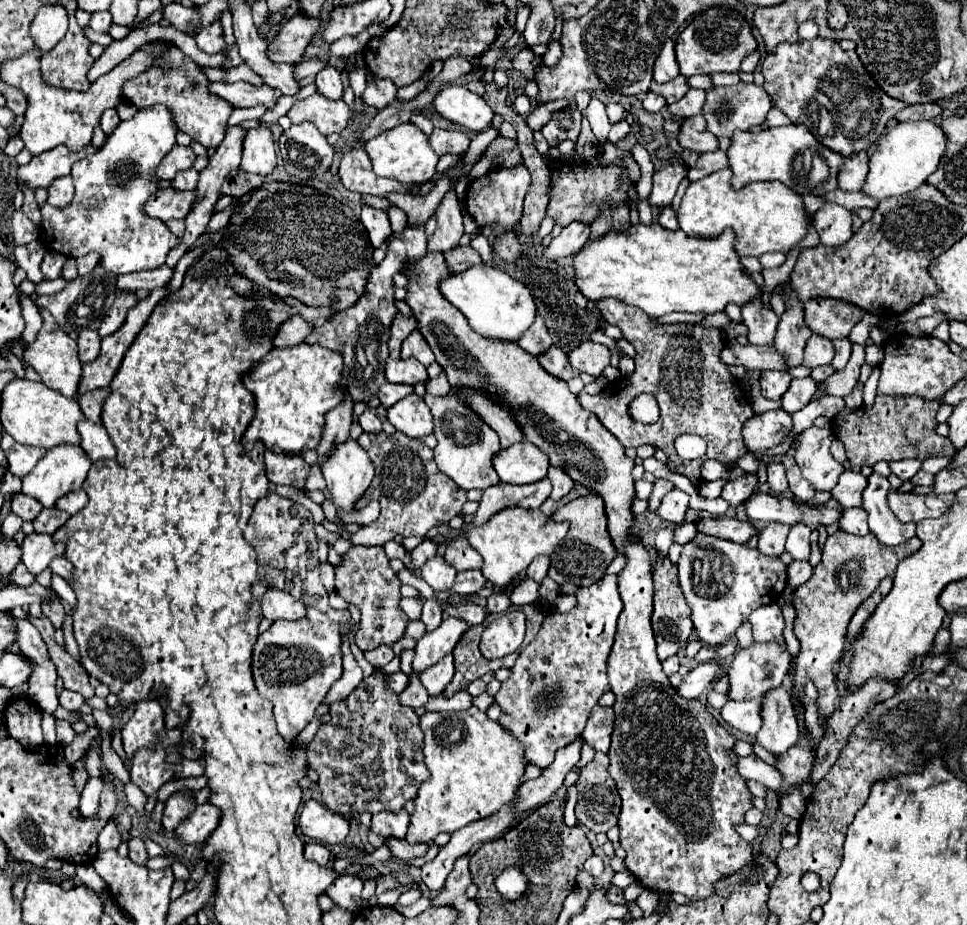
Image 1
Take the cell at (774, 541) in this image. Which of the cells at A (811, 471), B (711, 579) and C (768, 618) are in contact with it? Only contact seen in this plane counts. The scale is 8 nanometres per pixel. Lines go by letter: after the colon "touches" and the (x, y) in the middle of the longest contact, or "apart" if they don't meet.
A: apart
B: touches (766, 555)
C: apart

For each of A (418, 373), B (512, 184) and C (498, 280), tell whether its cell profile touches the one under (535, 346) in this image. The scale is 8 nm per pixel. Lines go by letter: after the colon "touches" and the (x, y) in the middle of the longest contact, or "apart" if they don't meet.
A: apart
B: apart
C: touches (527, 329)

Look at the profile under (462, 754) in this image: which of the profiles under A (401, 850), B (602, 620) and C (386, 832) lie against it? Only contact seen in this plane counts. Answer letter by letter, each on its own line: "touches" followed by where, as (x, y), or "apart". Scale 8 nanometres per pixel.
A: touches (415, 842)
B: touches (517, 739)
C: touches (408, 826)

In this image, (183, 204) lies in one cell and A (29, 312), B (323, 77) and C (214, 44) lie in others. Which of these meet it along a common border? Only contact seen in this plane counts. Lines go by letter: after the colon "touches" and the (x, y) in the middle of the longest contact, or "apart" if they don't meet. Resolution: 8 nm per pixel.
A: apart
B: apart
C: apart

